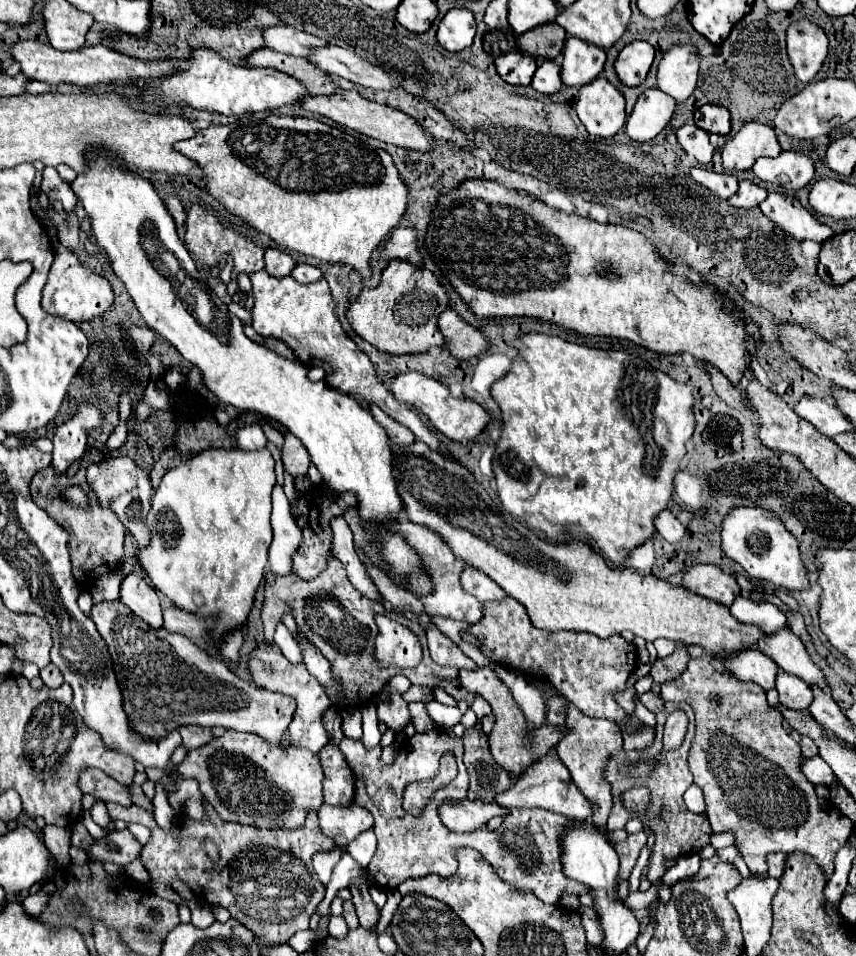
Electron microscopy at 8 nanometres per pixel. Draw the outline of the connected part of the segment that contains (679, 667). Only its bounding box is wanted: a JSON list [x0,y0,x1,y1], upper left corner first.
[650,648,688,684]

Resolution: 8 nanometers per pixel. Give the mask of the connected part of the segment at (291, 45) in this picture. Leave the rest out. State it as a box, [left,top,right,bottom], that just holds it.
[262,24,326,58]

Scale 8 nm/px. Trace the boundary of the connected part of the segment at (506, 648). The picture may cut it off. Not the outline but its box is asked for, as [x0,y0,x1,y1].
[470,596,638,722]

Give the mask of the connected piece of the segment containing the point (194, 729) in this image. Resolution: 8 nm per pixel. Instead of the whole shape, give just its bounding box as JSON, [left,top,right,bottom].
[178,726,214,750]

